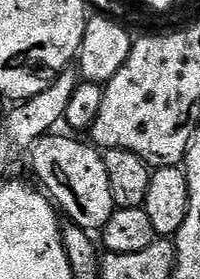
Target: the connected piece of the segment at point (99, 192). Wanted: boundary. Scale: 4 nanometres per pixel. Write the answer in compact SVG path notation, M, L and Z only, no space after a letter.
M52 132L38 138L29 151L31 166L40 178L42 189L53 199L74 225L88 232L102 231L116 212L113 192L109 189L109 172L105 172L103 154L90 141L78 142L70 133Z

